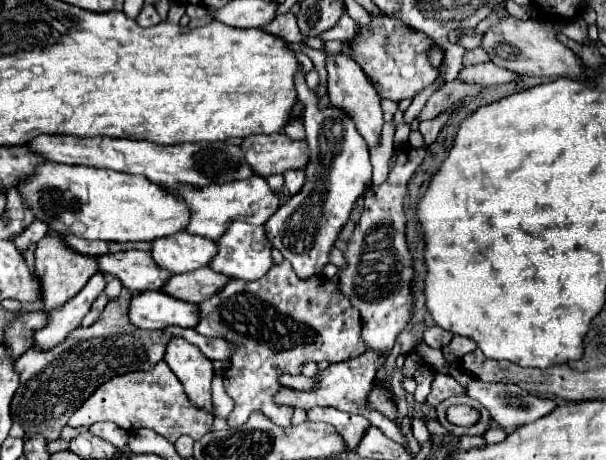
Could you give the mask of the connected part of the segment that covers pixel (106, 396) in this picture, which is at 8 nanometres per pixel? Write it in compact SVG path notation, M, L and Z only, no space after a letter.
M160 361L152 371L136 371L136 373L118 375L110 379L108 383L100 385L92 393L92 397L70 417L68 425L90 427L98 421L112 421L126 431L148 427L156 431L158 435L166 437L170 443L176 443L180 435L190 435L194 441L202 439L202 435L206 435L212 429L214 417L208 415L206 411L192 407L178 377L170 371L170 367L164 361Z

